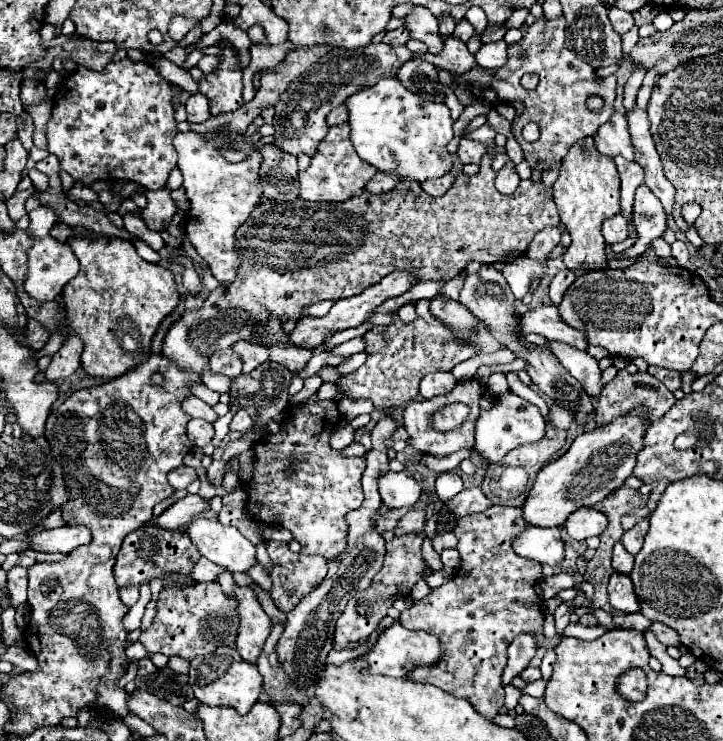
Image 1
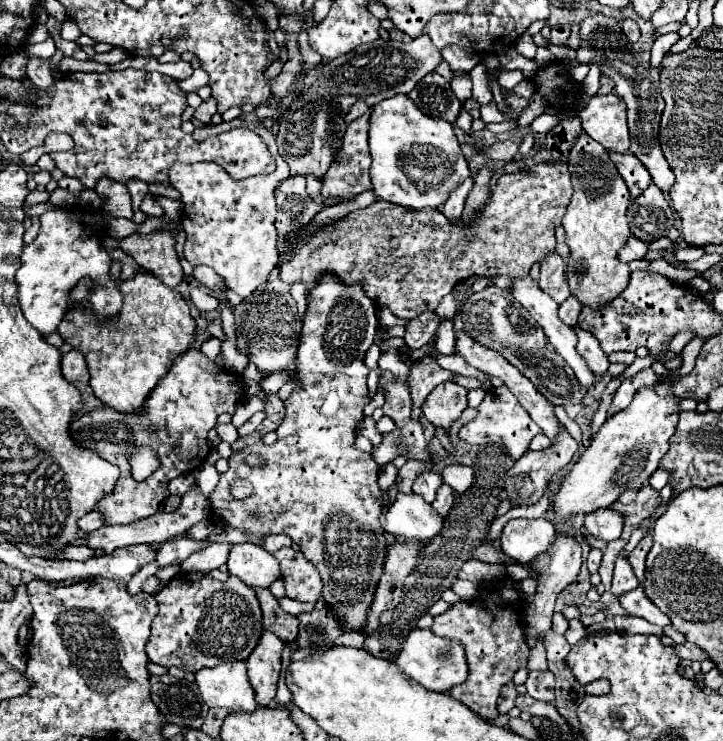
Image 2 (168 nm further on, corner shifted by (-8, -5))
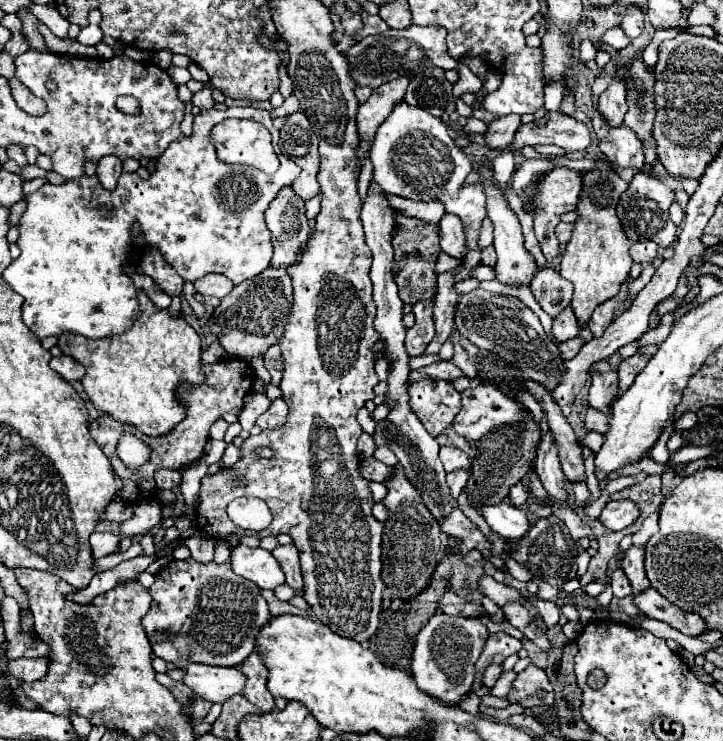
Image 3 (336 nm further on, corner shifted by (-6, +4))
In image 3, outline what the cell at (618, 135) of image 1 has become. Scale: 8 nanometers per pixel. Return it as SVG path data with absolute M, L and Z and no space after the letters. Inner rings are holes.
M612 80L610 82L606 92L600 96L598 110L610 122L610 126L620 126L624 122L624 114L628 110L624 80Z

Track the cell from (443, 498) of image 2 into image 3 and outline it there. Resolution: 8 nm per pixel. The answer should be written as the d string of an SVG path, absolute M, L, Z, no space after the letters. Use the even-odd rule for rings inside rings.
M468 468L454 470L454 472L450 472L450 474L446 476L446 482L448 482L450 490L452 490L452 498L458 498L458 494L464 490L468 478L470 478L470 470L468 470Z

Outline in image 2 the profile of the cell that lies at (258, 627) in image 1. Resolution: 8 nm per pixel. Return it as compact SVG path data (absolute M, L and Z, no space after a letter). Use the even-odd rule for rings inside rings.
M262 631L256 651L252 651L252 655L246 659L248 679L256 691L258 705L270 705L276 695L276 683L282 667L282 647L284 643L280 637L270 631Z

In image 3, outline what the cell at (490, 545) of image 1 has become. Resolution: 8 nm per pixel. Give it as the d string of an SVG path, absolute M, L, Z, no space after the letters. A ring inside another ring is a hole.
M490 634L490 638L486 640L486 646L476 662L476 682L472 686L472 690L478 690L482 686L482 672L490 666L490 664L502 664L508 656L516 654L522 648L522 642L508 636L508 634Z

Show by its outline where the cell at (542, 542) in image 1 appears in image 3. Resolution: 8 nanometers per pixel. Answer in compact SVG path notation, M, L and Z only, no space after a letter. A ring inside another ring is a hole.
M500 502L494 506L478 506L478 512L486 520L490 530L502 538L518 540L530 530L530 520L526 518L526 512L512 506L510 502Z

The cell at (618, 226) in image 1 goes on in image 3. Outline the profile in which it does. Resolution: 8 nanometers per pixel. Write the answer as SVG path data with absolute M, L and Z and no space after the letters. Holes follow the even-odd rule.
M646 240L636 242L630 246L630 256L638 264L650 264L658 256L658 246L654 242L646 242Z

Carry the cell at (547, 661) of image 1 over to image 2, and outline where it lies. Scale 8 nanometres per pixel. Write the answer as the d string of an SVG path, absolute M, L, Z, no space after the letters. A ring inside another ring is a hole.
M548 631L546 635L542 635L542 641L546 645L546 651L548 651L548 661L550 663L560 663L564 661L564 657L568 655L570 651L570 645L566 643L566 639L562 635L556 635L554 631Z

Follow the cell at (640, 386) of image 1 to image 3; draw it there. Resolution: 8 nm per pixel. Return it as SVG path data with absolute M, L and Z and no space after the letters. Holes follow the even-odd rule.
M636 352L634 356L626 358L620 362L618 366L618 378L620 378L620 394L624 394L630 388L630 382L634 382L634 378L640 374L642 366L646 366L646 362L650 360L650 354L640 354Z

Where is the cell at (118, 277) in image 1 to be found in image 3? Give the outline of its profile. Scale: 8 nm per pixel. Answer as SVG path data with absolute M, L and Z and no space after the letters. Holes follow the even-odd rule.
M142 290L138 292L138 300L142 314L130 332L102 340L62 334L58 346L86 368L82 386L96 410L112 416L120 424L134 426L146 436L162 436L186 418L186 408L176 396L178 386L204 382L200 368L200 336L184 318L174 320L168 310L158 310Z

